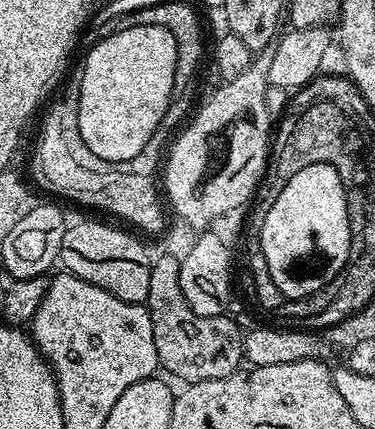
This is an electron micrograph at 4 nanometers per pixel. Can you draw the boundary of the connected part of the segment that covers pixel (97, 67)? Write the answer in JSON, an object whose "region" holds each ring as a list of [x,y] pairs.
{"region":[[[140,25],[96,41],[84,59],[84,72],[78,75],[78,129],[82,133],[82,141],[86,141],[86,149],[106,161],[130,161],[130,157],[138,157],[138,153],[142,153],[142,145],[150,141],[150,133],[158,129],[158,121],[162,121],[168,104],[174,98],[174,73],[174,36],[158,25]]]}

